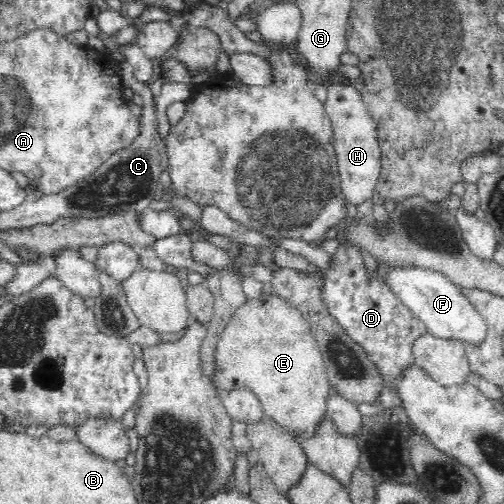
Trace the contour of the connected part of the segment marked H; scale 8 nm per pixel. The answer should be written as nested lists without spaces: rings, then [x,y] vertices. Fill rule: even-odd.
[[[343,76],[332,87],[327,88],[326,109],[330,124],[333,128],[335,157],[339,175],[339,191],[349,210],[354,210],[362,202],[373,197],[373,191],[379,178],[379,158],[381,151],[378,141],[374,139],[374,121],[362,107],[362,99],[358,91],[347,85],[348,79]]]

